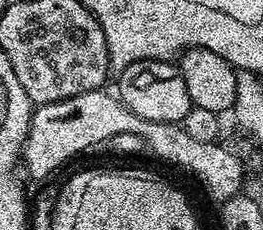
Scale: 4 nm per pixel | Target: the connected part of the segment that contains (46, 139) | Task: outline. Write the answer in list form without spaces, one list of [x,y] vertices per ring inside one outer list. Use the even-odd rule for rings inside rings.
[[[106,89],[80,93],[76,97],[68,97],[64,101],[52,101],[44,103],[33,108],[30,117],[30,128],[26,134],[26,140],[22,146],[20,156],[21,166],[26,167],[26,171],[34,179],[46,179],[53,171],[58,171],[65,165],[69,159],[77,157],[81,151],[86,151],[89,147],[98,147],[109,144],[112,137],[120,137],[124,133],[132,133],[140,137],[144,144],[145,150],[151,151],[158,159],[163,159],[166,163],[171,163],[174,167],[179,167],[182,171],[187,171],[190,175],[198,178],[198,183],[211,195],[215,201],[230,199],[232,196],[239,194],[242,187],[242,163],[226,147],[221,147],[221,142],[215,141],[196,141],[192,133],[186,131],[181,122],[165,123],[164,121],[145,120],[144,117],[137,116],[128,105],[122,103],[117,94],[109,95]]]

